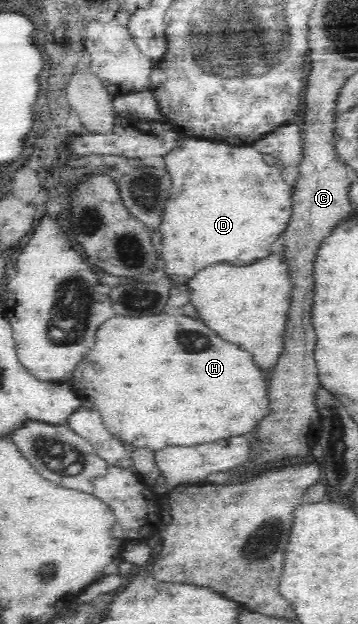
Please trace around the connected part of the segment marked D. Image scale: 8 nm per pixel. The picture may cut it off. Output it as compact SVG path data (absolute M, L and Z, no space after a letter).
M180 135L177 137L177 145L166 153L164 162L166 163L165 169L170 174L172 186L170 188L170 196L164 204L164 212L162 212L162 222L160 222L160 232L162 232L162 248L160 248L160 258L164 262L164 272L172 278L174 284L185 283L188 278L192 278L200 270L212 266L212 264L230 264L230 266L250 266L256 260L266 258L274 252L276 240L284 232L285 226L288 224L289 216L291 215L291 200L290 192L292 186L286 184L282 179L281 173L283 171L280 165L268 165L262 159L262 153L250 145L233 145L222 141L211 141L210 139L198 139L196 137L188 137Z

